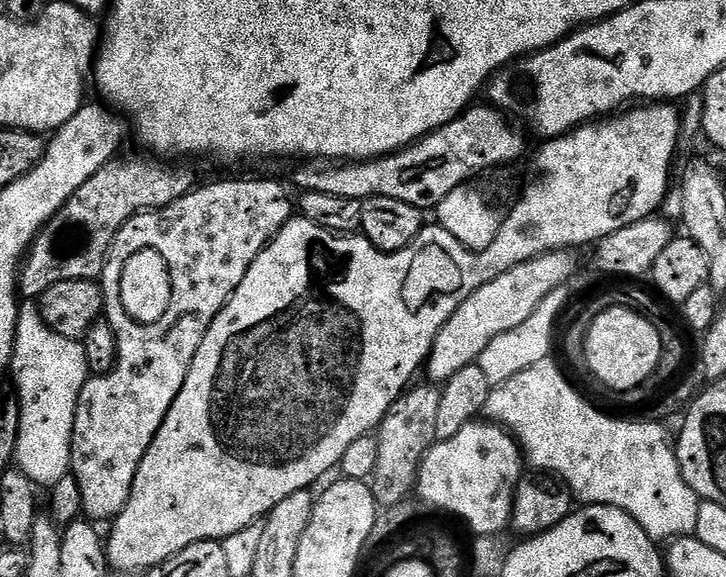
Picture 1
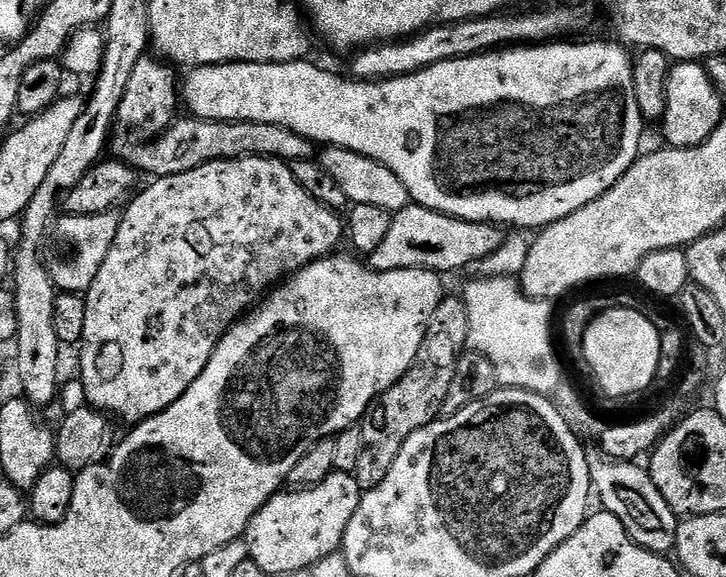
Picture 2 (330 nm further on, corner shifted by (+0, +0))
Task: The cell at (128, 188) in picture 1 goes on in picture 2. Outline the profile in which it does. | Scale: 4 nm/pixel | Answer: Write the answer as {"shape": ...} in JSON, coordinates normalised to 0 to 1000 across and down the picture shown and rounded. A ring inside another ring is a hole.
{"shape":[[[160,364],[123,374],[88,371],[70,390],[61,458],[77,501],[83,506],[120,508],[129,482],[135,482],[135,468],[140,468],[140,454],[146,454],[146,440],[152,440],[152,426],[157,426],[157,406],[163,406],[165,378],[167,369]]]}

